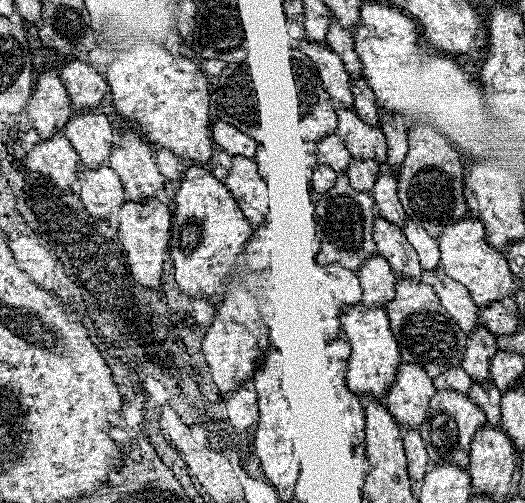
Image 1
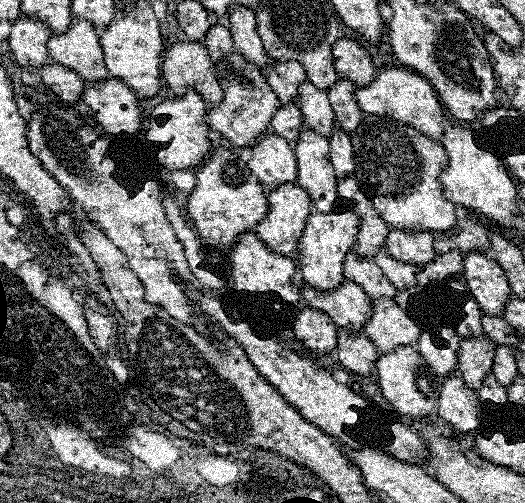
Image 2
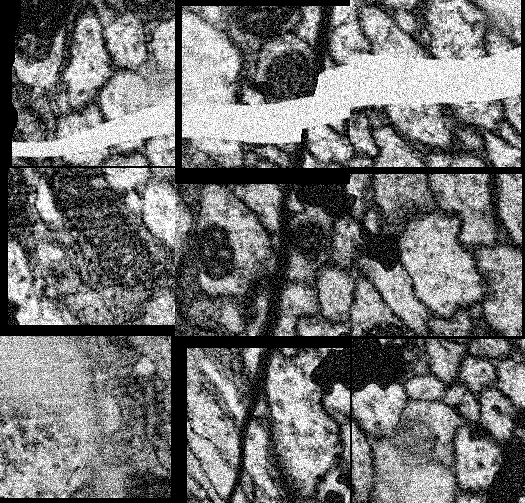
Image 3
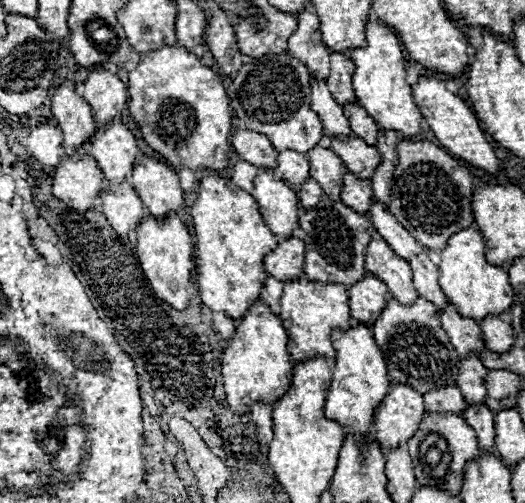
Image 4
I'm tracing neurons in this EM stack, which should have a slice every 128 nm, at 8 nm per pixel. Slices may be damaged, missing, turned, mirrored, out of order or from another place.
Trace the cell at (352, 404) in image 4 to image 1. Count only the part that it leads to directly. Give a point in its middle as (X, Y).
(376, 358)

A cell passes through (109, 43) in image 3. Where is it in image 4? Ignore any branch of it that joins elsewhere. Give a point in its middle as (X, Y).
(105, 92)

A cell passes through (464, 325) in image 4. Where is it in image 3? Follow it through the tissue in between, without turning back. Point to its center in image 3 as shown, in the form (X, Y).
(394, 284)

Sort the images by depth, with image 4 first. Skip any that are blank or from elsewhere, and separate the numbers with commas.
4, 1, 3, 2

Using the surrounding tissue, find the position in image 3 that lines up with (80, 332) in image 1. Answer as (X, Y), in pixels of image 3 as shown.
(105, 345)

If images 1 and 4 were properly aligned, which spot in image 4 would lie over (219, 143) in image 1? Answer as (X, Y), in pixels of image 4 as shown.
(233, 141)

